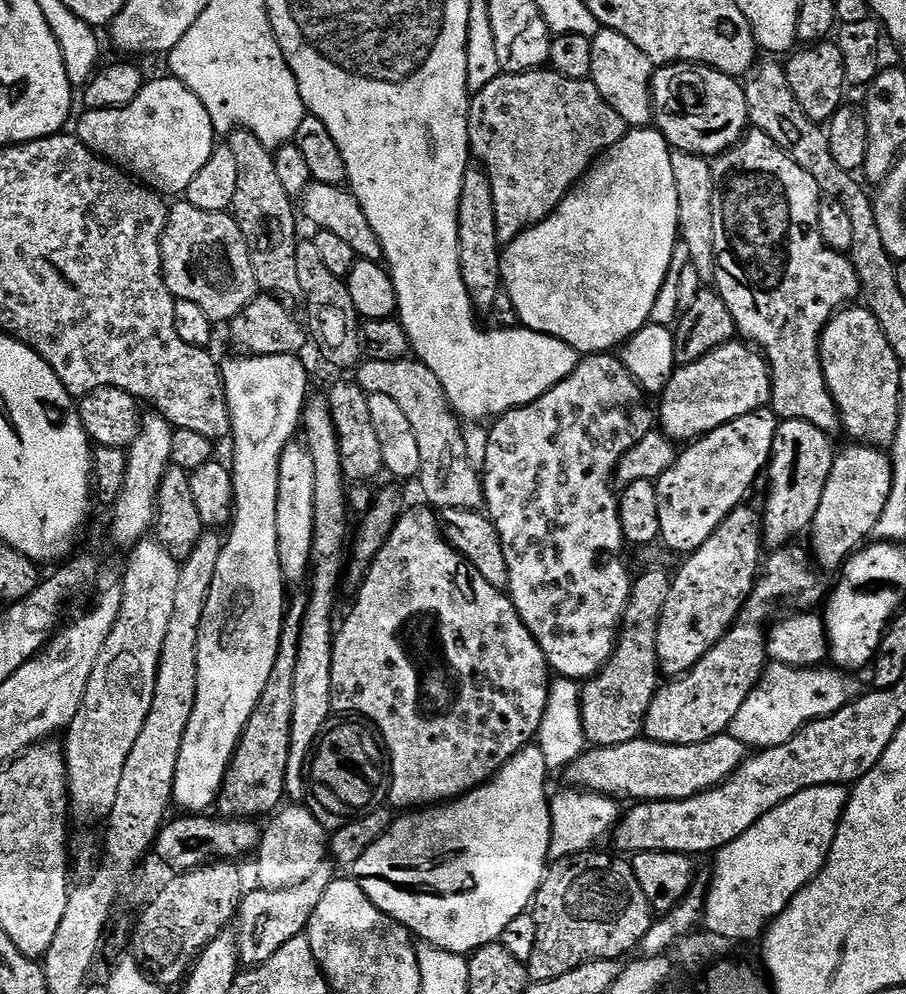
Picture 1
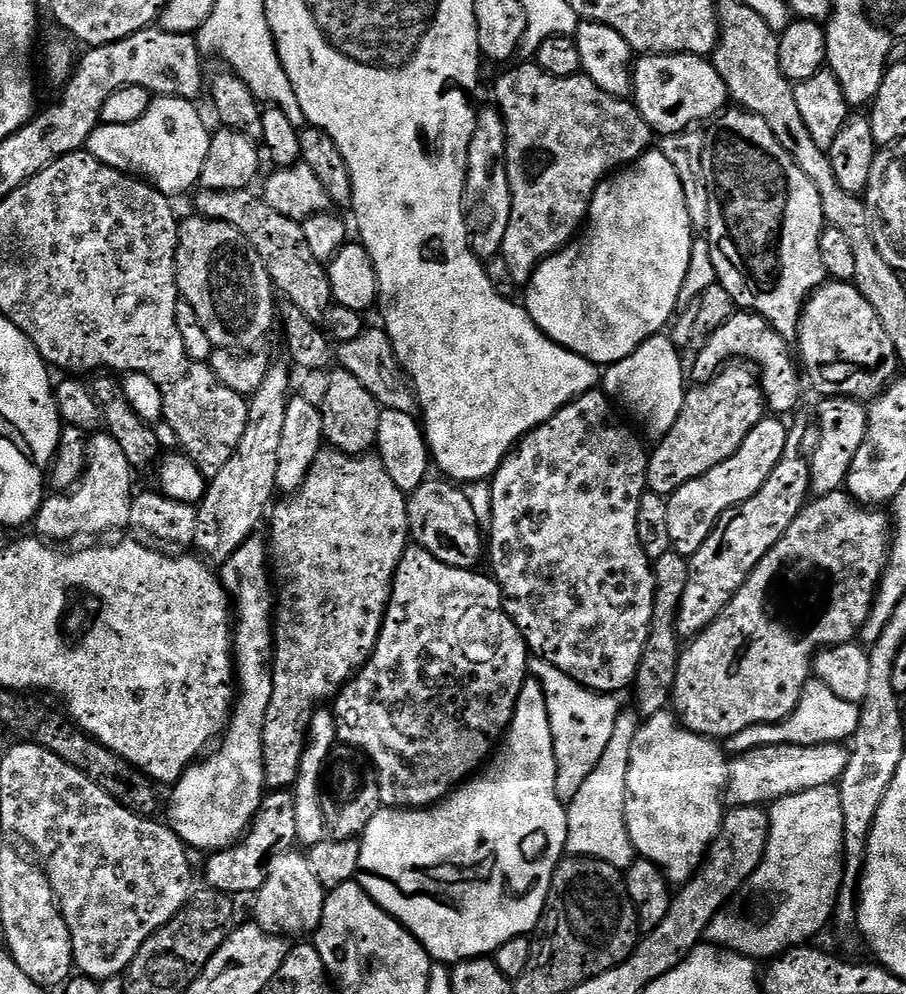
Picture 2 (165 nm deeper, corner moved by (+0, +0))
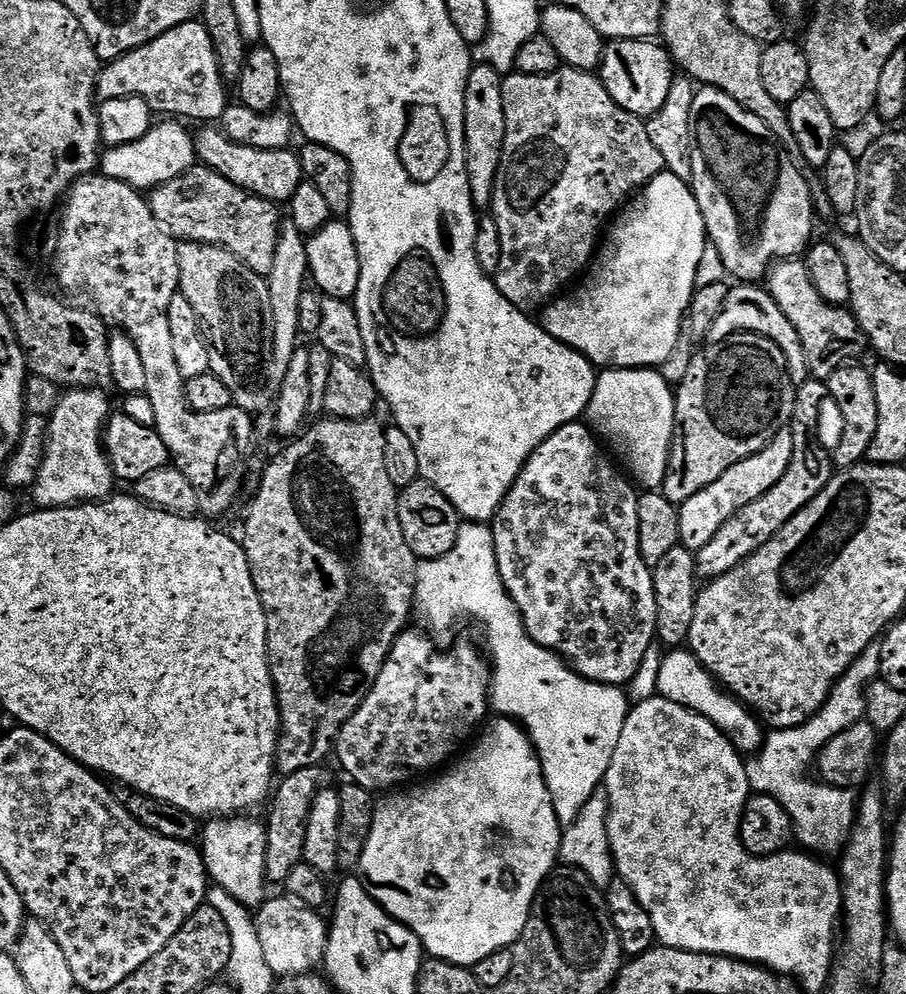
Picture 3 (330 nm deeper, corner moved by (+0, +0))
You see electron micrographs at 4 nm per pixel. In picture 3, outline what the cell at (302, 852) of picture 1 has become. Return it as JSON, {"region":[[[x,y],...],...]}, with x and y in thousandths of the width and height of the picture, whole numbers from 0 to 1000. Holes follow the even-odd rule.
{"region":[[[309,899],[306,905],[292,904],[281,919],[280,925],[285,936],[285,948],[289,948],[289,964],[294,972],[306,983],[338,982],[348,979],[358,969],[358,957],[362,954],[363,931],[353,923],[354,919],[348,913],[340,913],[329,905],[323,905],[317,899]]]}

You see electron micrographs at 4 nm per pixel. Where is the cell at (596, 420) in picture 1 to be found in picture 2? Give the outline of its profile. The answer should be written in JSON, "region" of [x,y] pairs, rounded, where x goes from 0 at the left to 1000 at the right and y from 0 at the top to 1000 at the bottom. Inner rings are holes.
{"region":[[[655,392],[630,402],[616,416],[611,416],[598,429],[583,436],[552,467],[552,472],[541,484],[543,493],[543,526],[536,543],[536,559],[543,562],[542,578],[553,596],[556,597],[556,612],[561,621],[572,630],[572,634],[583,647],[588,661],[602,664],[607,670],[620,674],[634,686],[652,696],[684,698],[688,692],[696,693],[702,687],[704,670],[709,666],[709,654],[713,654],[713,642],[722,614],[722,594],[724,587],[720,580],[720,567],[713,561],[704,545],[704,505],[715,489],[716,452],[680,420],[681,411],[677,403],[666,393]]]}

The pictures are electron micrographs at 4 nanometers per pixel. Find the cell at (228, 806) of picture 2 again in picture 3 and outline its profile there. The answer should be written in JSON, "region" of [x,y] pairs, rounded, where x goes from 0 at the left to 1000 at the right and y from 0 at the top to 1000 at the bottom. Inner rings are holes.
{"region":[[[262,819],[251,823],[234,823],[224,830],[223,845],[225,853],[223,860],[225,869],[230,873],[233,888],[237,892],[249,895],[267,911],[275,915],[286,914],[294,904],[291,889],[296,885],[296,868],[294,855],[296,854],[296,839],[290,828],[277,825],[274,819]]]}

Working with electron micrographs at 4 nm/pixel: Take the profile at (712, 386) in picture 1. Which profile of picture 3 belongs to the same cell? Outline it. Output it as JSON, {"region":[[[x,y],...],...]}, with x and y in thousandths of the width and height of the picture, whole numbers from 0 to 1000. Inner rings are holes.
{"region":[[[821,284],[812,289],[817,290],[805,289],[801,304],[797,308],[792,320],[788,320],[788,328],[784,328],[781,333],[780,345],[791,346],[816,334],[841,336],[855,344],[859,352],[863,352],[870,369],[870,380],[875,387],[887,386],[894,381],[890,352],[881,340],[881,332],[876,332],[876,328],[872,328],[872,320],[868,320],[868,316],[863,316],[859,304],[854,304],[854,300],[848,295],[847,289],[836,288],[830,284]]]}

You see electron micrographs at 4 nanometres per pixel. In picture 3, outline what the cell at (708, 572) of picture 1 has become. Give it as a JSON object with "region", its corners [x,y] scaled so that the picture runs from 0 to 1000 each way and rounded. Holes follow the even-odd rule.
{"region":[[[894,380],[877,391],[872,407],[872,469],[868,469],[868,477],[863,477],[863,481],[853,491],[845,493],[841,501],[819,509],[819,513],[807,519],[797,529],[797,533],[792,533],[792,537],[788,537],[788,541],[784,541],[784,545],[779,545],[779,549],[775,549],[767,556],[768,578],[774,585],[790,584],[797,577],[810,573],[810,569],[815,569],[823,561],[828,561],[828,557],[850,545],[850,541],[854,541],[854,537],[859,537],[859,533],[863,533],[863,529],[868,529],[872,521],[880,519],[914,488],[921,478],[921,463],[915,452],[913,455],[905,448],[905,439],[901,436],[905,431],[905,409],[914,401],[914,387],[907,382]]]}

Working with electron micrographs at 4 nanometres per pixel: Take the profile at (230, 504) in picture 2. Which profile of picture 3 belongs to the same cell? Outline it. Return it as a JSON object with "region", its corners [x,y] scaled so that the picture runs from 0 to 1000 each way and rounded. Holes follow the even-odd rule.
{"region":[[[320,219],[315,220],[309,227],[307,247],[302,252],[302,268],[294,280],[298,292],[298,316],[300,317],[300,358],[296,361],[294,379],[297,391],[307,392],[311,388],[311,380],[316,380],[316,372],[320,370],[320,364],[329,352],[330,346],[327,345],[333,342],[329,308],[333,304],[333,296],[338,293],[338,283],[341,278],[340,242],[337,234],[331,233]]]}

